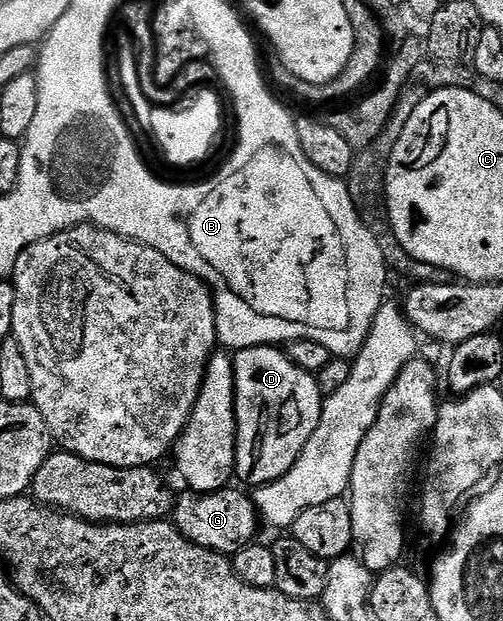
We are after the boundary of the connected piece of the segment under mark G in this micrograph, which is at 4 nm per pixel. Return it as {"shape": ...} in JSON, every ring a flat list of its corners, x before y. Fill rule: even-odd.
{"shape":[[236,487,219,489,215,493,198,494,183,491,173,505,173,524,197,547,205,547,214,553,233,555,256,540,255,532,261,526,259,510,254,500]]}

